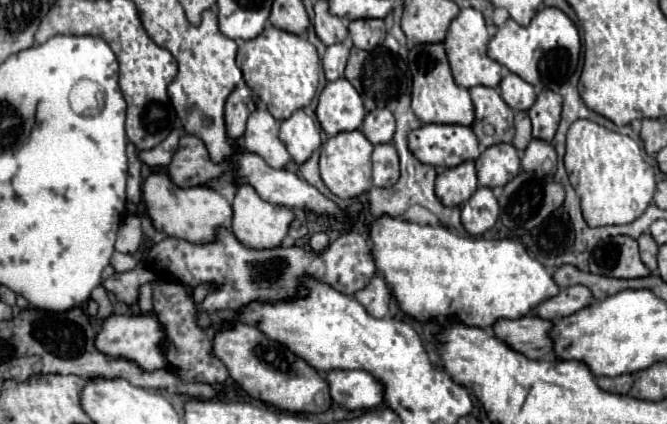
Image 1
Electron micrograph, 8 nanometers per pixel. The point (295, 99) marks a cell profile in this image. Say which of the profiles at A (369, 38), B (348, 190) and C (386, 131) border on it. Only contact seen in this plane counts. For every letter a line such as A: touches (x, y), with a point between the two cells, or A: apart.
A: apart
B: apart
C: apart

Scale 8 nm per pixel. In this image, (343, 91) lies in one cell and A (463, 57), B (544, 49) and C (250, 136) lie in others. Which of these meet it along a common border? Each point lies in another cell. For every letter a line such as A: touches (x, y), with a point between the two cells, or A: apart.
A: apart
B: apart
C: apart

